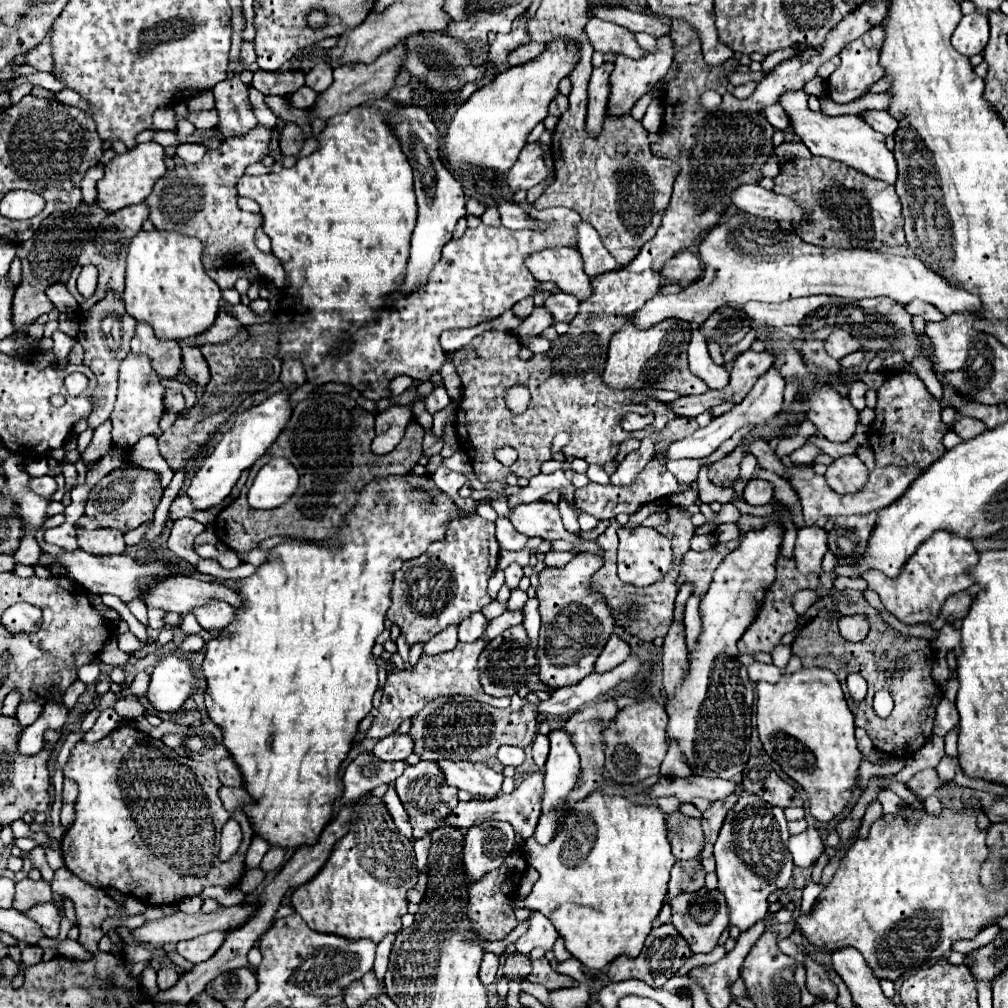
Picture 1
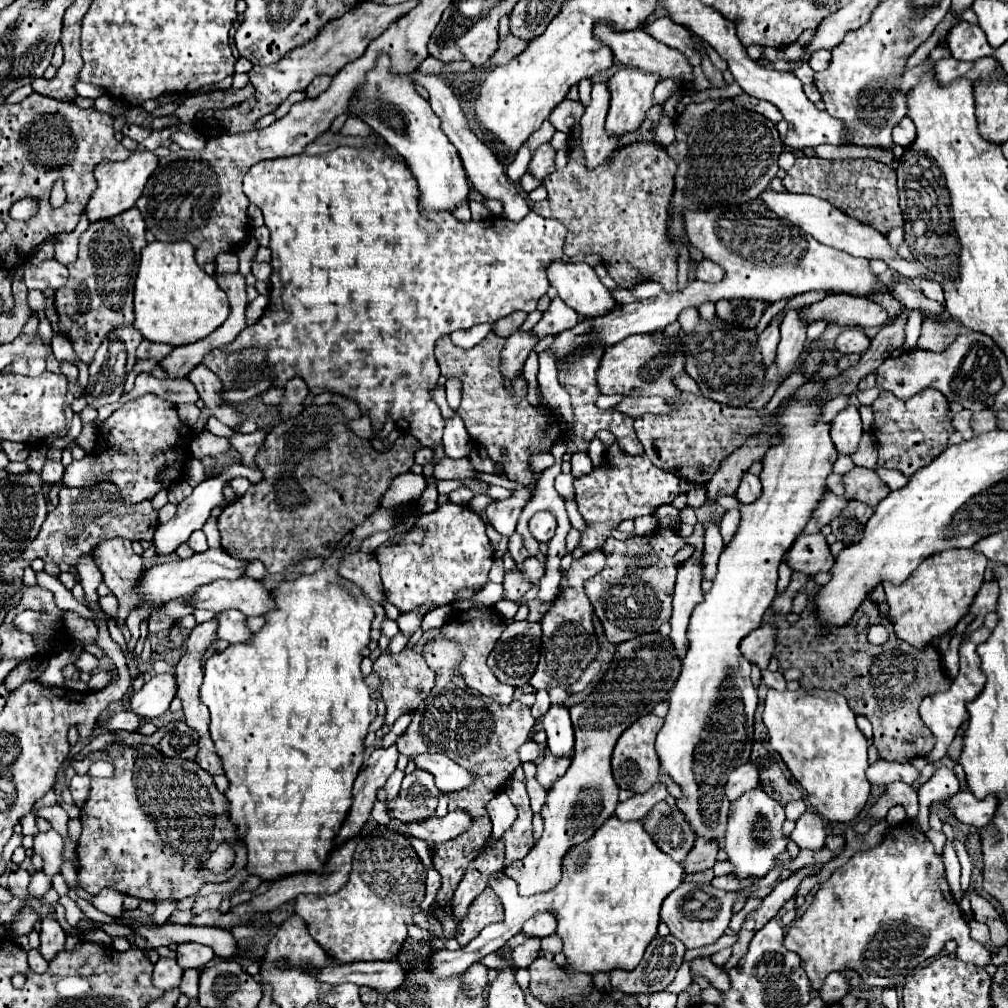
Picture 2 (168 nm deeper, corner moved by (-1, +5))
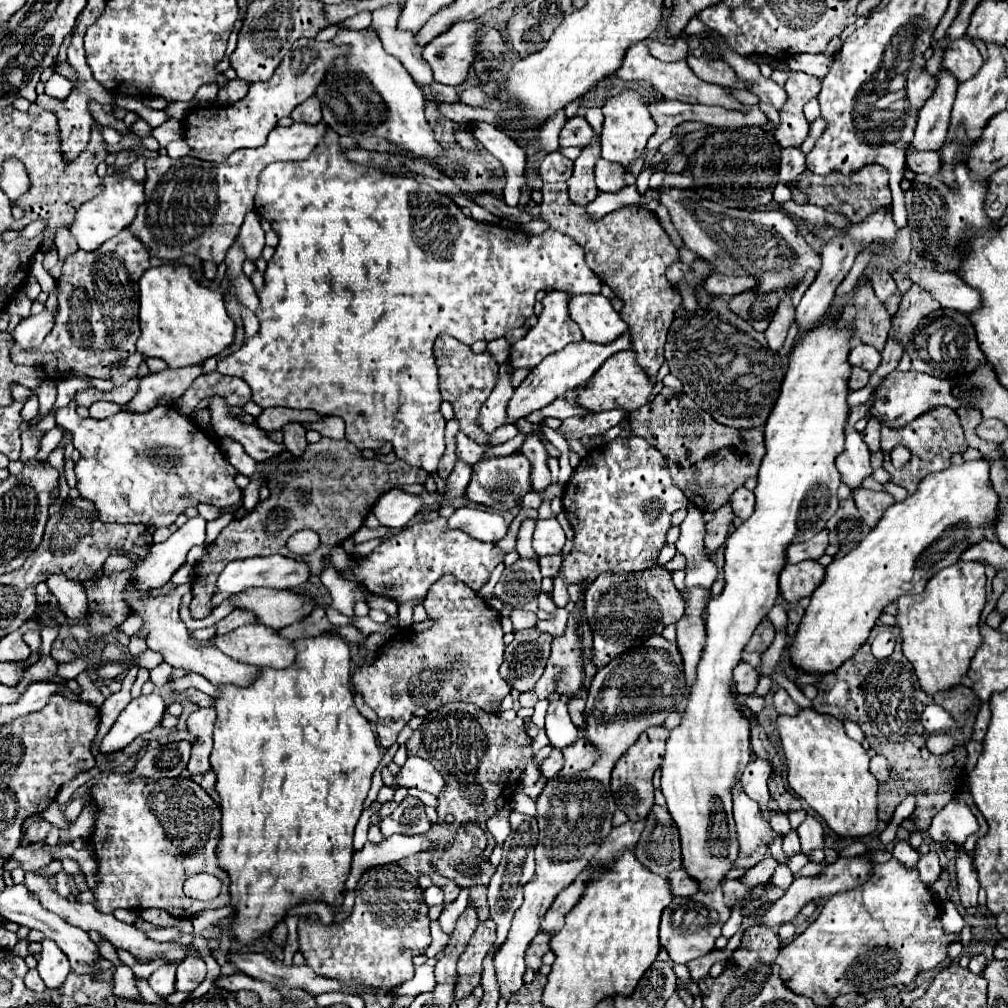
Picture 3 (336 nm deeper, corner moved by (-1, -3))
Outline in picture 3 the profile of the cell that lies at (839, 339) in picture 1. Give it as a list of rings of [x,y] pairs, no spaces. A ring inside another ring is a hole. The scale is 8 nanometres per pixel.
[[[859,343],[859,345],[855,345],[851,349],[849,361],[851,361],[851,365],[861,367],[861,369],[867,369],[869,373],[873,373],[881,365],[881,353],[875,347],[871,347],[871,345]]]

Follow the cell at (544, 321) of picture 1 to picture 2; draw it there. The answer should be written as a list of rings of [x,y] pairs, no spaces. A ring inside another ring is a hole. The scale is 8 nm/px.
[[[515,331],[511,337],[507,337],[507,343],[501,351],[501,373],[505,373],[507,381],[523,371],[523,363],[537,341],[539,339],[533,335],[533,331]]]

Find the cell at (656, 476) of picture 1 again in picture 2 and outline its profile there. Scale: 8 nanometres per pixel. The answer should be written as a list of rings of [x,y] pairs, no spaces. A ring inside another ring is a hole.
[[[617,443],[611,445],[605,455],[601,467],[593,467],[593,471],[575,481],[575,499],[579,513],[583,515],[589,529],[581,535],[583,551],[601,549],[605,539],[609,537],[609,529],[617,527],[623,519],[635,519],[639,515],[653,515],[655,509],[663,503],[671,503],[679,493],[679,479],[669,471],[655,467],[647,455],[631,457],[623,453]]]

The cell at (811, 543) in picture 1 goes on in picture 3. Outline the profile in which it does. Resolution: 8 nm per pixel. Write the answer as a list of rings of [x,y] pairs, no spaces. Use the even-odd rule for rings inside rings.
[[[801,561],[797,565],[785,565],[779,577],[779,593],[785,601],[799,601],[809,597],[823,581],[825,567],[817,561]]]

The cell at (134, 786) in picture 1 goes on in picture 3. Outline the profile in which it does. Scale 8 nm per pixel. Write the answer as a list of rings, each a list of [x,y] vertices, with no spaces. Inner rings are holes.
[[[105,773],[97,785],[91,787],[95,803],[101,811],[95,817],[95,829],[91,845],[99,861],[99,883],[93,891],[97,909],[113,913],[117,907],[123,909],[151,909],[159,907],[173,917],[189,919],[207,909],[221,909],[229,903],[229,875],[217,867],[215,847],[221,835],[221,809],[219,805],[191,779],[137,779],[129,781],[127,773]],[[195,873],[211,873],[221,879],[221,895],[213,901],[195,901],[185,897],[183,881]]]

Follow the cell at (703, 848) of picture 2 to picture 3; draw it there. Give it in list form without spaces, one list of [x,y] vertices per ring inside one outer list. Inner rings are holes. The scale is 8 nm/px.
[[[679,869],[679,871],[673,871],[667,875],[669,879],[669,885],[671,885],[671,895],[673,897],[689,897],[689,895],[695,895],[699,891],[699,885],[695,879],[691,879],[685,869]]]

